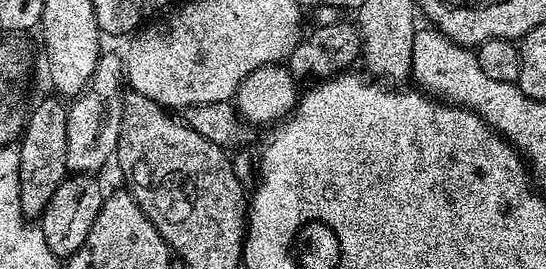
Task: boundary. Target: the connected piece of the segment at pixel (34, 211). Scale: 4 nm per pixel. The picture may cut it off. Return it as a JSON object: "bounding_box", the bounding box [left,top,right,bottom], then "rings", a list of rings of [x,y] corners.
{"bounding_box":[18,100,69,218],"rings":[[[44,100],[36,109],[31,109],[18,143],[20,161],[18,162],[18,202],[22,202],[22,214],[25,218],[38,218],[50,206],[54,190],[69,175],[66,166],[66,118],[68,109],[65,101]]]}

